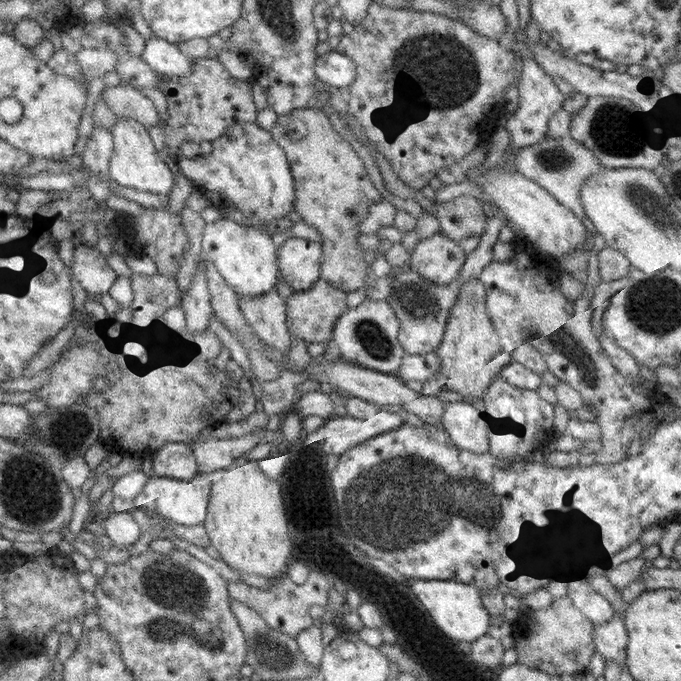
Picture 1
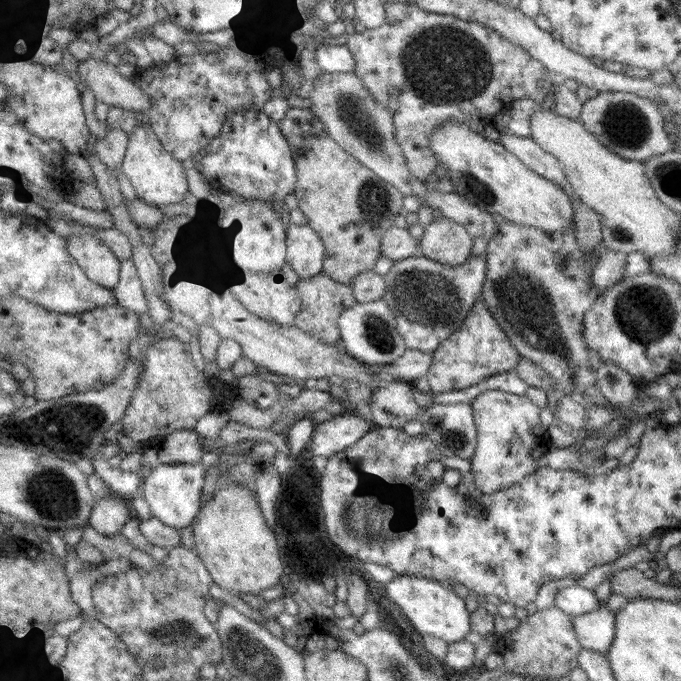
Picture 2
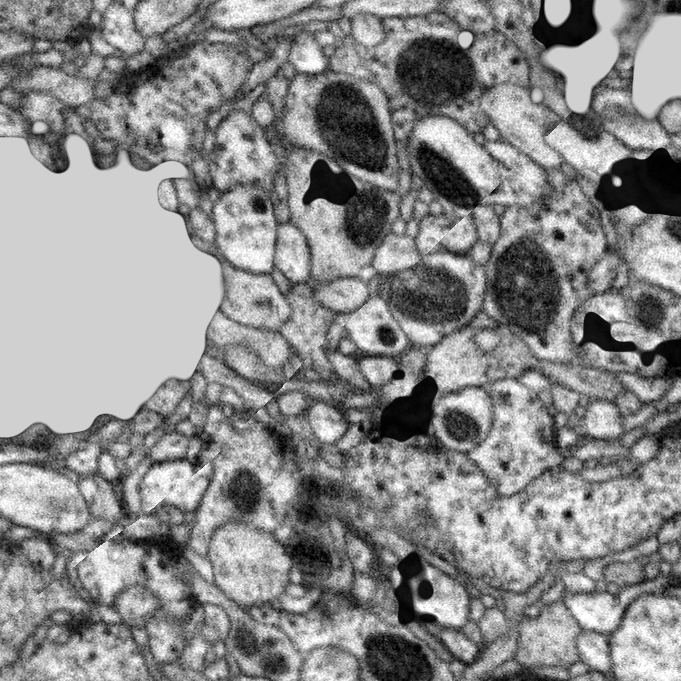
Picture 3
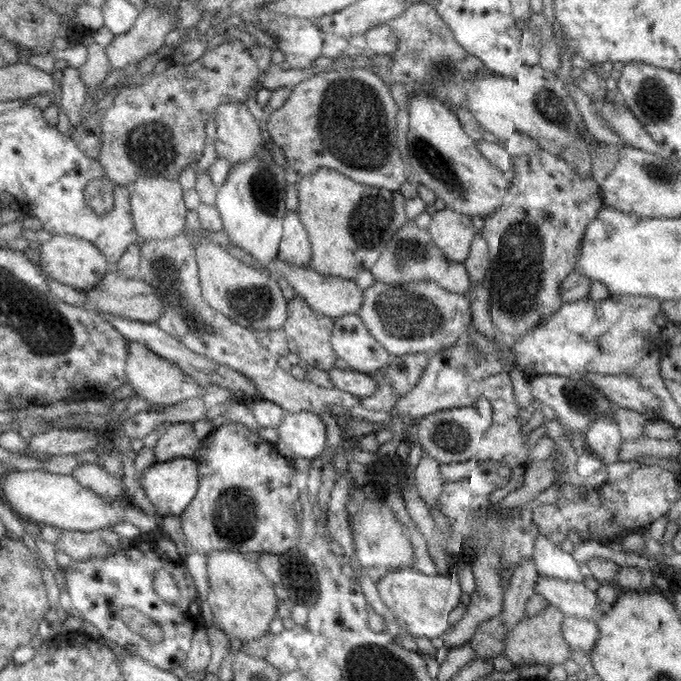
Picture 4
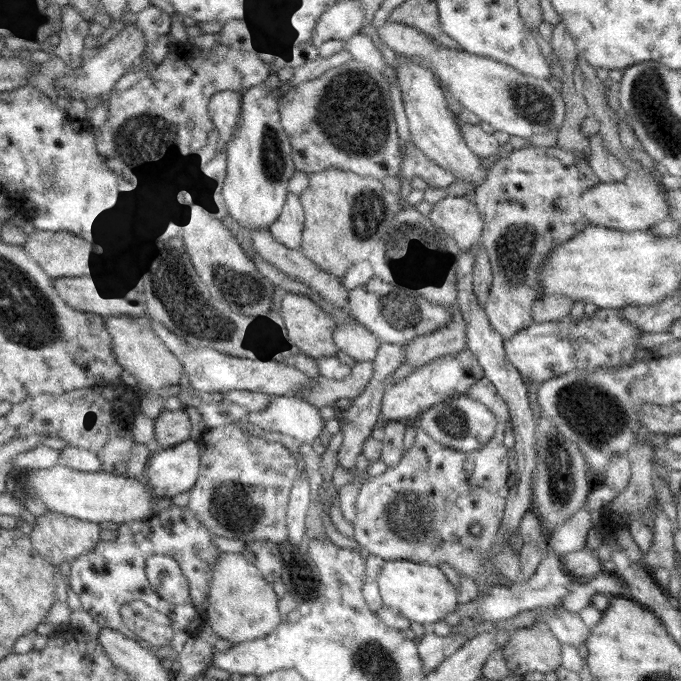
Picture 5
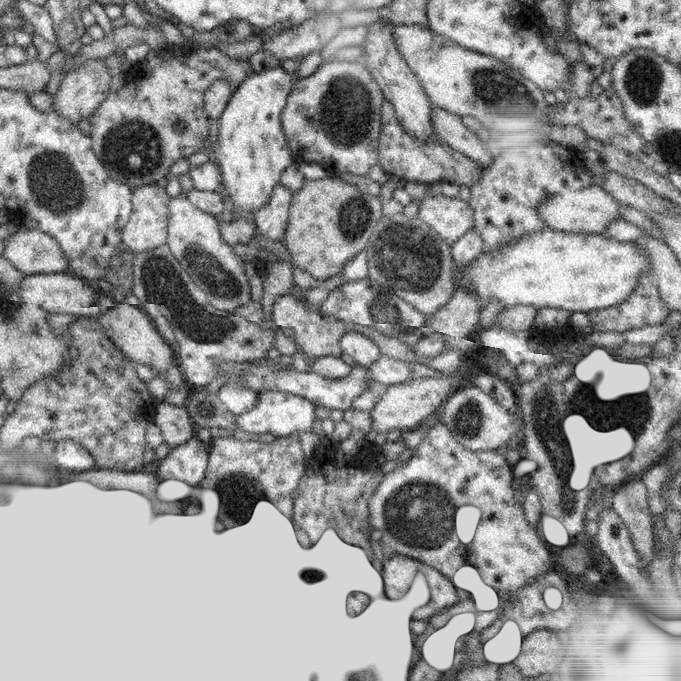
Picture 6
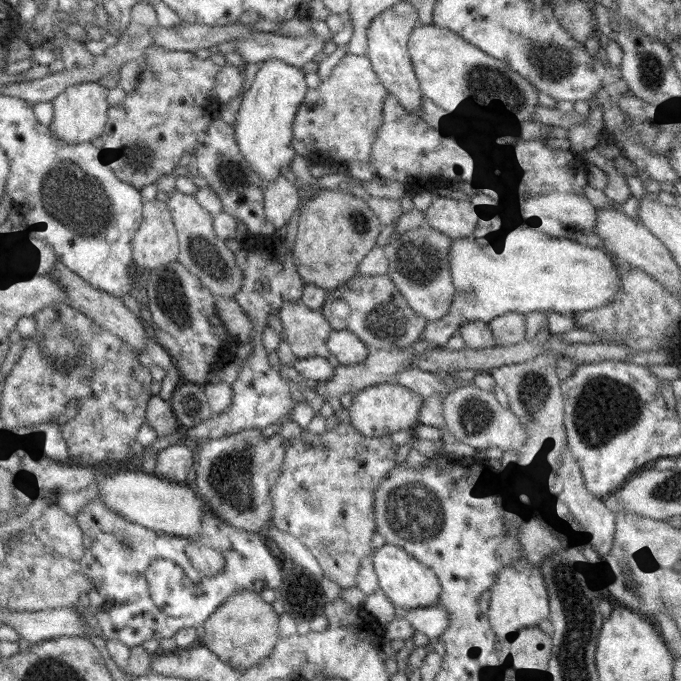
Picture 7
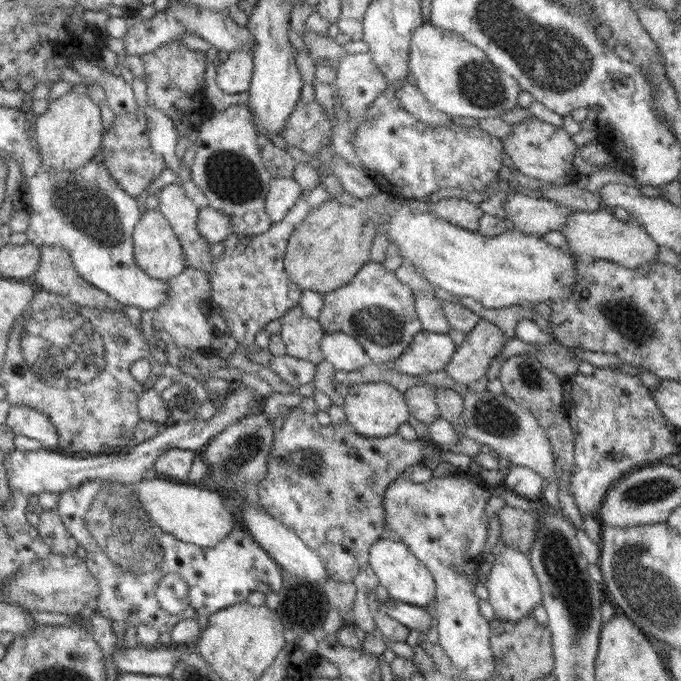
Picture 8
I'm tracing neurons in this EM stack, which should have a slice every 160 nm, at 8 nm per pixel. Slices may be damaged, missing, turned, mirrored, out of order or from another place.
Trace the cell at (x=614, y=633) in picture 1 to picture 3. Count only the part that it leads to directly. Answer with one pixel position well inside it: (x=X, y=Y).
(x=599, y=612)

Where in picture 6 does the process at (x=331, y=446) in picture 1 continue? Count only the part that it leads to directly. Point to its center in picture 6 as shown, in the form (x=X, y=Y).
(x=278, y=413)

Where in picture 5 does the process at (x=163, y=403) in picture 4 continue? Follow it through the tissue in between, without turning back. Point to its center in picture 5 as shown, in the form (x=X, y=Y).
(x=137, y=350)

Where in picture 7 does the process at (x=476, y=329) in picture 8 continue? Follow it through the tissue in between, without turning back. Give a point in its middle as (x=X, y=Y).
(x=510, y=329)

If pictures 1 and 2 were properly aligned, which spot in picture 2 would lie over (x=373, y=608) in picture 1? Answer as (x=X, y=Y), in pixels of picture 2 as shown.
(x=362, y=613)

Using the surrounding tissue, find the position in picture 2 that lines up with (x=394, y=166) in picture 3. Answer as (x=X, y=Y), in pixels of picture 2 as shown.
(x=403, y=159)

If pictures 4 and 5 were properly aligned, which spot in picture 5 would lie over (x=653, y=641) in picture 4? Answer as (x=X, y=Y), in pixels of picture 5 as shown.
(x=651, y=650)

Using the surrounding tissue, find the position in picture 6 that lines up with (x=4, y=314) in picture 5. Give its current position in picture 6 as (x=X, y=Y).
(x=13, y=315)

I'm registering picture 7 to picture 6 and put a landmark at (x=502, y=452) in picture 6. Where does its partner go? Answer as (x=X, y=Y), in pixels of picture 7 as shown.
(x=493, y=451)

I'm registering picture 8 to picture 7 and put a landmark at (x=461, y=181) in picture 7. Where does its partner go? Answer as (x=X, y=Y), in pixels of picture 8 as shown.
(x=461, y=181)

